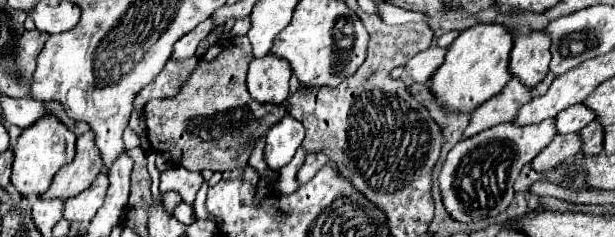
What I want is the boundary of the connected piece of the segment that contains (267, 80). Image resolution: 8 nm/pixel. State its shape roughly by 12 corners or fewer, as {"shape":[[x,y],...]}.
{"shape":[[270,55],[250,61],[254,101],[282,105],[290,71]]}

